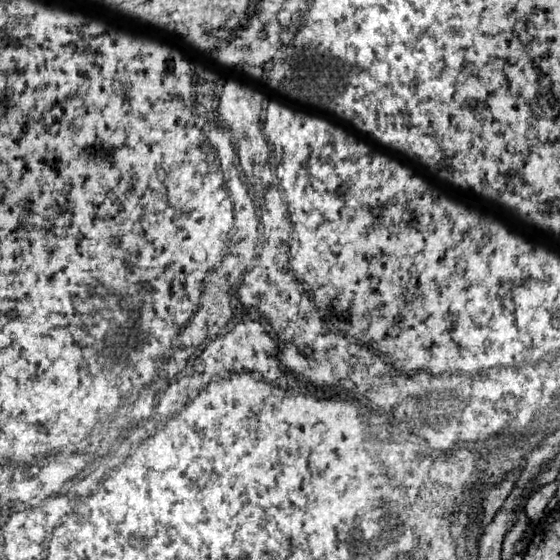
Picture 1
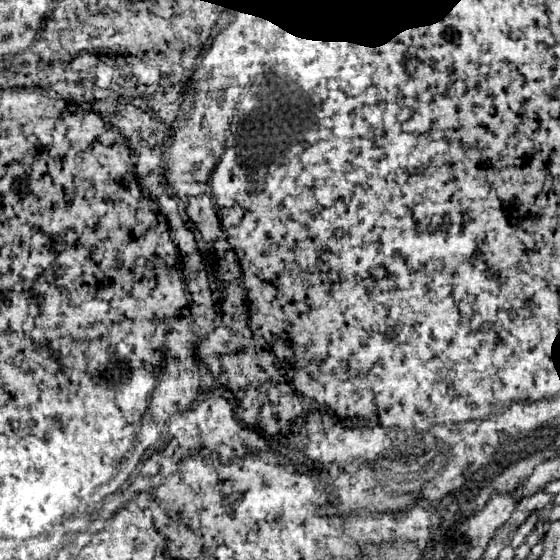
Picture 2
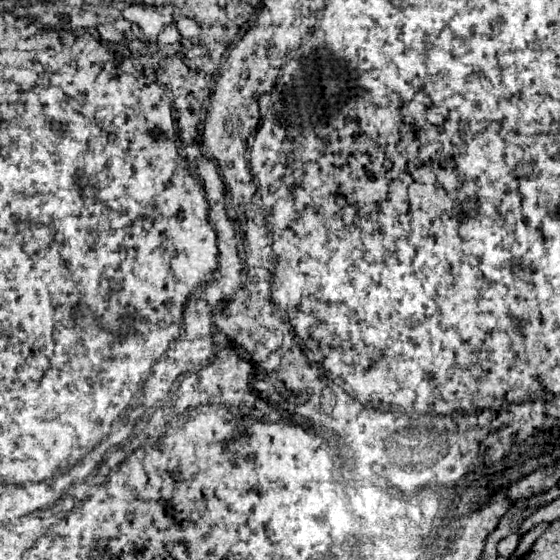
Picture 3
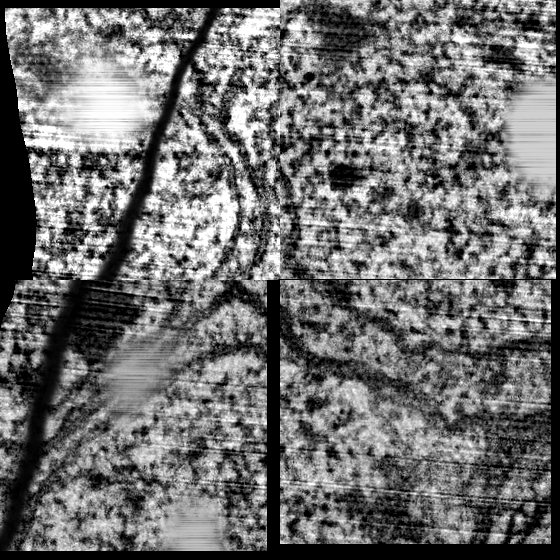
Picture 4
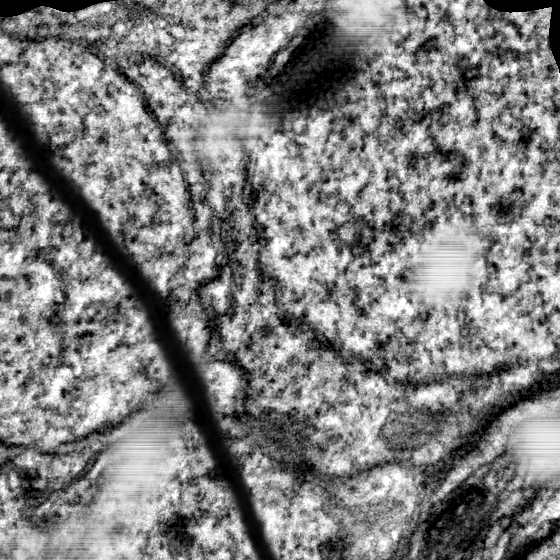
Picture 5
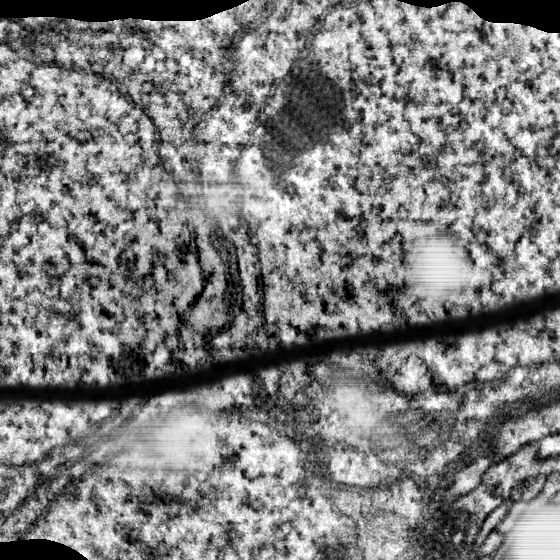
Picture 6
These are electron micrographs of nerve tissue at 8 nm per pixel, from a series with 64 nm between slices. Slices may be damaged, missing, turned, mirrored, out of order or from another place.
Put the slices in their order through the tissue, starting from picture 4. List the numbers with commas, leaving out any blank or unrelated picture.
4, 1, 3, 2, 6, 5

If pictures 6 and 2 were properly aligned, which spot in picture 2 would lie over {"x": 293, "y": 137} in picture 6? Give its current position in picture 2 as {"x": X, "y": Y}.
{"x": 267, "y": 143}

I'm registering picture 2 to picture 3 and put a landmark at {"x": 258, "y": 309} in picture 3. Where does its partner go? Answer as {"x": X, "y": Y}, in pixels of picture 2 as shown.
{"x": 238, "y": 345}

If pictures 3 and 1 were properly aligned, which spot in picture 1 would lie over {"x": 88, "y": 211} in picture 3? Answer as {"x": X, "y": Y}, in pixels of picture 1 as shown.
{"x": 102, "y": 185}

